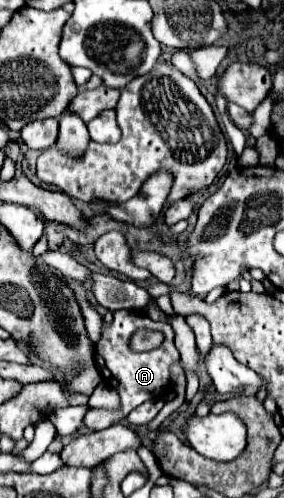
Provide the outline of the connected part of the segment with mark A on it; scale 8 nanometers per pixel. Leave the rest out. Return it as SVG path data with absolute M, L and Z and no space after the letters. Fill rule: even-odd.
M119 310L119 312L113 314L111 328L103 328L101 340L97 342L97 368L109 385L117 390L121 402L119 402L119 408L115 408L115 410L111 410L111 408L91 408L85 416L85 426L89 430L93 430L93 432L105 430L105 428L113 426L115 422L123 420L135 406L143 404L145 400L155 400L155 398L161 398L169 392L171 364L175 364L179 360L179 352L173 344L173 338L175 338L175 332L173 332L171 324L153 322L143 312ZM141 328L163 332L163 336L165 336L163 344L155 350L149 350L149 352L133 352L129 342L131 342L131 336Z

